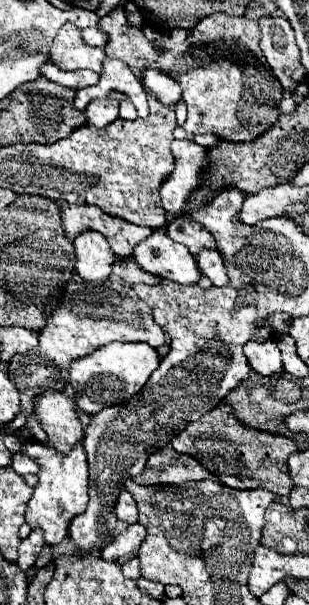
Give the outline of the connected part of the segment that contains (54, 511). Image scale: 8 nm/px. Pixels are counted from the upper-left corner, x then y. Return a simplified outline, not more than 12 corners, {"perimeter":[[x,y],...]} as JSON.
{"perimeter":[[83,443],[61,455],[21,445],[39,461],[27,525],[59,545],[87,507]]}

